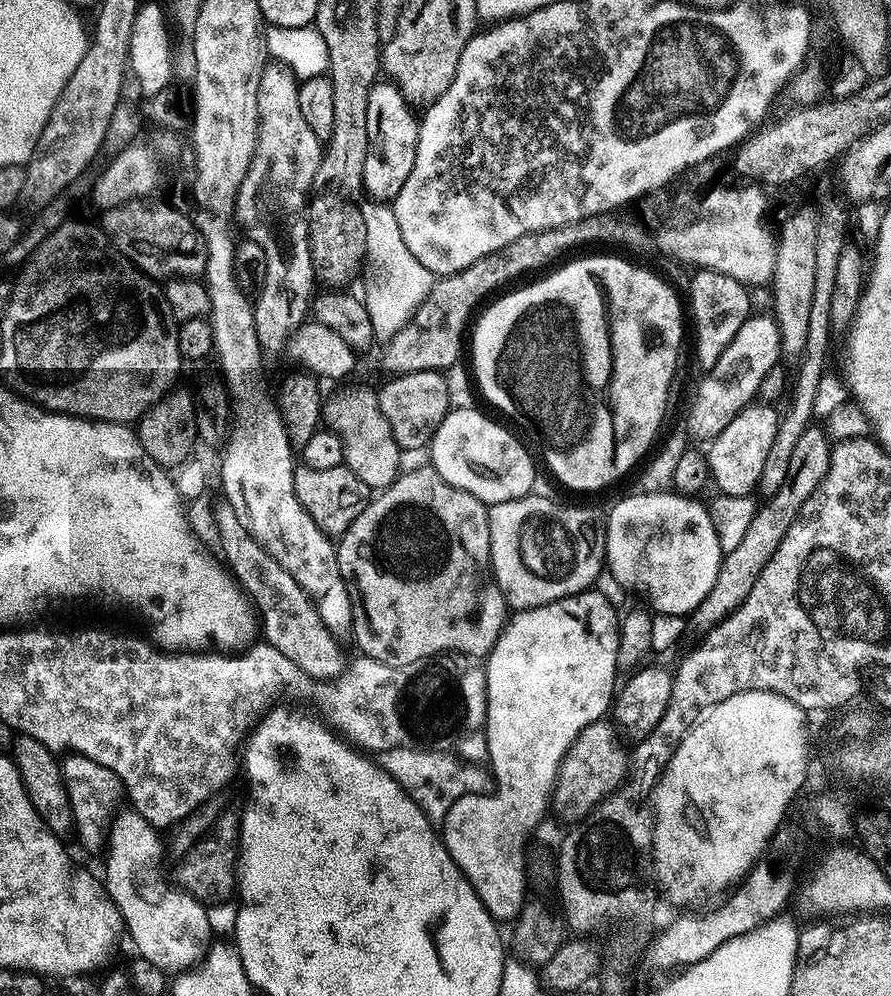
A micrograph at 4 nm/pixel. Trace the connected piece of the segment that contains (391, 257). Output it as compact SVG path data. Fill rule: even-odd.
M367 202L359 205L363 221L366 222L367 259L380 273L372 280L368 288L366 303L372 335L377 341L387 342L408 325L420 303L430 294L434 283L434 273L426 270L414 254L410 254L410 246L402 242L402 230L398 230L398 218L394 218L394 210L384 202Z

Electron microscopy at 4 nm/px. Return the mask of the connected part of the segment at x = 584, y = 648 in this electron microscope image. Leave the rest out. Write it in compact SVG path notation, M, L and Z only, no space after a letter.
M589 590L579 592L576 596L567 596L561 600L555 600L549 604L543 604L537 608L525 608L517 611L504 625L498 642L486 657L487 673L487 721L486 733L488 737L488 759L487 763L492 764L492 772L496 775L496 796L488 800L488 804L476 804L473 808L464 808L460 813L449 815L442 828L442 839L447 846L448 852L454 858L454 862L462 870L462 874L472 884L472 889L478 894L478 898L486 906L486 910L497 922L515 921L520 915L526 903L524 896L524 880L526 881L526 853L530 848L530 841L533 839L537 826L549 815L552 795L556 791L556 778L560 774L560 763L568 753L568 748L578 738L578 734L586 726L590 726L595 720L605 719L604 711L611 709L614 704L614 693L618 688L618 669L616 659L618 658L620 623L617 609L607 600L601 592Z

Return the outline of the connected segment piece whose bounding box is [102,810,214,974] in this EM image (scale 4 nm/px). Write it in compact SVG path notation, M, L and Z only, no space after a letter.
M117 811L108 830L103 887L108 889L115 911L120 913L126 936L140 951L137 952L139 959L154 962L154 966L169 974L187 972L200 963L214 936L207 921L206 907L160 873L164 868L161 833L146 822L140 812L127 811Z

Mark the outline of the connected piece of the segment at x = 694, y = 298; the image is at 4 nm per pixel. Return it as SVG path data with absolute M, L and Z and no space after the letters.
M705 268L695 274L697 276L693 278L692 285L688 288L688 300L692 303L692 320L696 323L696 356L694 352L694 360L695 363L697 360L701 364L701 369L707 370L714 366L714 362L718 362L718 358L722 358L722 350L726 350L726 346L730 346L730 342L734 342L735 334L753 311L751 309L752 300L748 297L749 289L745 285L739 284L734 278L718 274L712 268Z

